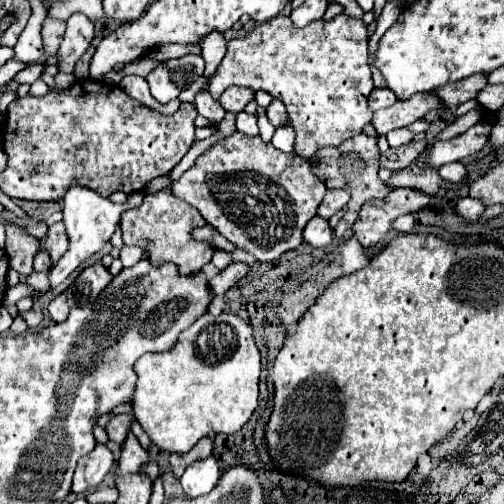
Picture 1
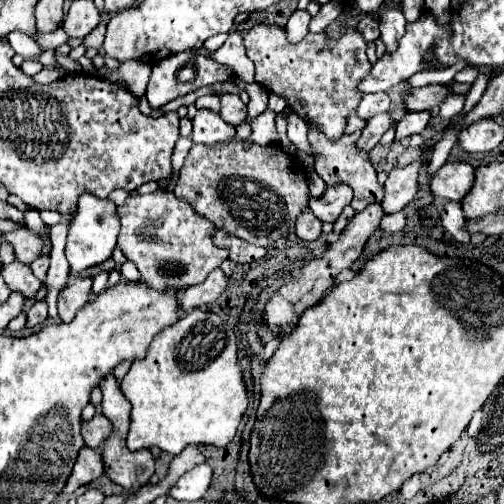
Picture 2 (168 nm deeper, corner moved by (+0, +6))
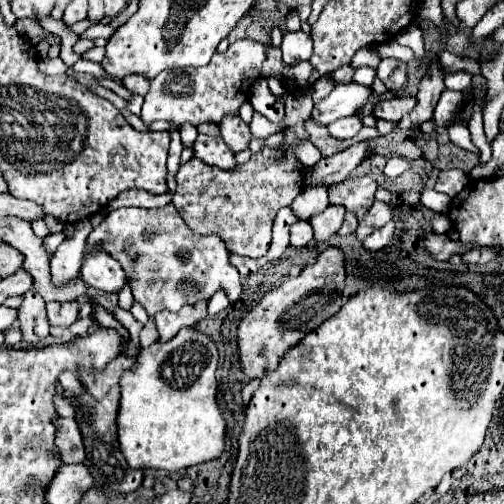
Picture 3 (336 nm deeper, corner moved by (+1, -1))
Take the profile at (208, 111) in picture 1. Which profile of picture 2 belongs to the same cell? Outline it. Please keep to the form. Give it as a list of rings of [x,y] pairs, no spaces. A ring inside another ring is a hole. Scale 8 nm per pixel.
[[[198,110],[192,120],[192,140],[194,144],[222,144],[234,138],[236,130],[222,120],[220,114],[210,110]]]

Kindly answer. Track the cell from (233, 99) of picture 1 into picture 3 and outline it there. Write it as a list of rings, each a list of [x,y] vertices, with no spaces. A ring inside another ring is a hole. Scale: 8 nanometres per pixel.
[[[225,115],[221,121],[221,137],[233,153],[239,153],[249,145],[249,125],[239,115]]]

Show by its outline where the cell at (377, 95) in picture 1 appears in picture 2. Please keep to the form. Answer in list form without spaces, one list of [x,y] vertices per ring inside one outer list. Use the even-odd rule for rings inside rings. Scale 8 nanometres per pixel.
[[[384,92],[366,94],[366,96],[362,96],[362,100],[360,100],[358,108],[356,108],[356,114],[358,114],[358,118],[368,120],[368,118],[372,118],[376,114],[388,112],[388,106],[390,106],[388,94],[384,94]]]

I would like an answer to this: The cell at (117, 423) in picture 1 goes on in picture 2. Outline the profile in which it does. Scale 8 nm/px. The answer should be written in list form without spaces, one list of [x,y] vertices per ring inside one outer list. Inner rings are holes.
[[[96,412],[94,414],[94,418],[92,420],[88,420],[88,422],[82,422],[82,436],[84,436],[84,446],[88,446],[88,448],[100,448],[102,446],[102,442],[106,440],[106,436],[110,434],[110,430],[112,430],[112,426],[110,426],[110,422],[100,414],[100,412]]]

